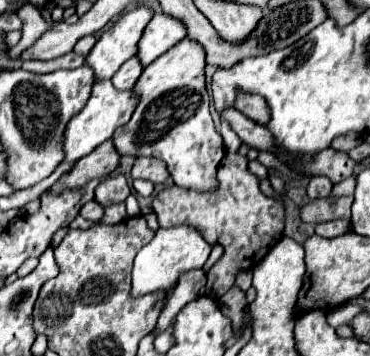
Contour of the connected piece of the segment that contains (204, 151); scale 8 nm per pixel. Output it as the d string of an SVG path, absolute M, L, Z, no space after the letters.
M183 39L167 53L147 65L135 85L135 93L141 97L131 121L119 127L113 135L115 147L121 155L157 157L167 163L167 169L177 187L185 189L213 189L215 175L221 159L225 157L225 145L215 131L209 113L209 93L205 89L205 51L195 39Z

